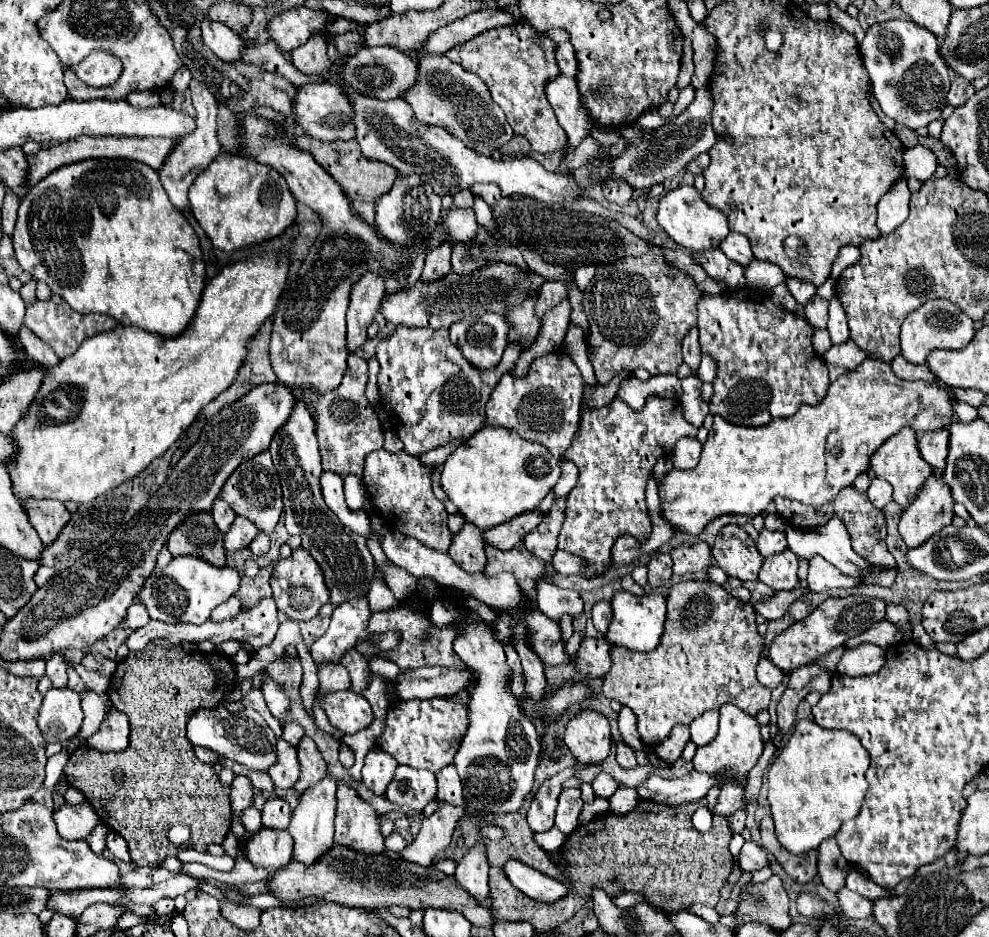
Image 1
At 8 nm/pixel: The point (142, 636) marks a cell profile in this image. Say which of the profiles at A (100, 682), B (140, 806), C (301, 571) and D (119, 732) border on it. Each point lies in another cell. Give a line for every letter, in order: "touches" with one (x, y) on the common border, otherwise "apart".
A: apart
B: touches (143, 647)
C: touches (275, 604)
D: apart

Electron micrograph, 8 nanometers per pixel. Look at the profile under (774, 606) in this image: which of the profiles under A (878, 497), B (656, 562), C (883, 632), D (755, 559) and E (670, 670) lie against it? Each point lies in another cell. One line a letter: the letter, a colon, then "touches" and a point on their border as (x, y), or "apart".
A: apart
B: apart
C: apart
D: apart
E: touches (752, 608)

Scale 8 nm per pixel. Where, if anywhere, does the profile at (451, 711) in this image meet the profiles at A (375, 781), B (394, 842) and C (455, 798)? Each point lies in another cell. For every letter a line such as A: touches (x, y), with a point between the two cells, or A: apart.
A: touches (388, 753)
B: apart
C: touches (444, 767)

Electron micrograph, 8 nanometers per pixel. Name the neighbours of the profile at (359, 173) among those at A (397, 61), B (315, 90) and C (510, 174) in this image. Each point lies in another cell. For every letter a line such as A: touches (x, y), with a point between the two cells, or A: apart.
A: apart
B: touches (326, 141)
C: touches (376, 159)

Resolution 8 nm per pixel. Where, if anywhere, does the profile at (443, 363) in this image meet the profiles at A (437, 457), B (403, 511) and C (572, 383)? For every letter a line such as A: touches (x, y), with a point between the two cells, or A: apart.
A: touches (442, 445)
B: touches (410, 453)
C: touches (489, 396)

